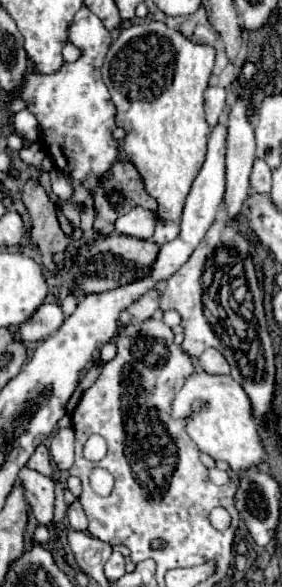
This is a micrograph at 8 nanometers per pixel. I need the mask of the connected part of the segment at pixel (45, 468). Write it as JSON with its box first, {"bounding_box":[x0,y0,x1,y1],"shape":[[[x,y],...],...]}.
{"bounding_box":[27,445,51,477],"shape":[[[39,445],[37,449],[35,449],[35,453],[31,455],[31,459],[27,461],[27,467],[29,469],[33,469],[33,471],[39,471],[39,473],[43,473],[43,475],[47,475],[47,477],[51,477],[51,457],[49,457],[49,449],[45,447],[45,445]]]}

